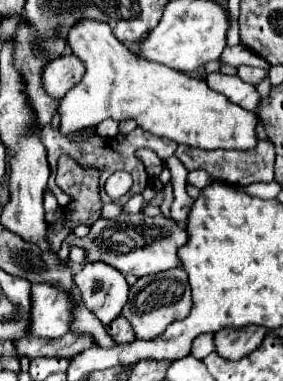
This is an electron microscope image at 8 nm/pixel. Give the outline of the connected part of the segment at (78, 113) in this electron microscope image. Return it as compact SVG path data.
M79 20L71 26L67 42L85 62L85 76L59 102L61 134L97 126L105 118L129 116L149 134L169 138L203 150L233 148L251 150L257 146L257 114L233 104L227 96L211 90L205 80L191 78L161 64L149 64L127 50L101 20Z

